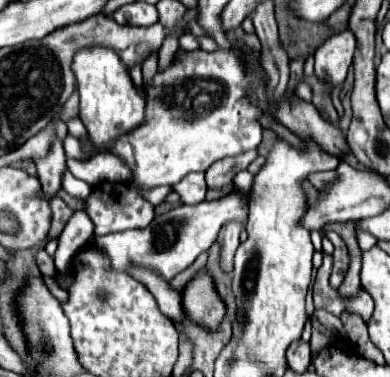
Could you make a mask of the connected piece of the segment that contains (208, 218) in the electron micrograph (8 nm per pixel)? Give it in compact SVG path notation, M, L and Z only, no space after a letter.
M232 187L232 191L216 201L204 199L202 203L196 205L176 205L168 213L158 215L158 235L156 235L156 223L150 223L146 229L134 229L134 231L122 231L122 233L112 233L106 237L92 237L90 243L100 247L102 251L108 253L112 267L118 271L128 271L132 265L142 265L150 267L162 273L164 279L174 279L180 271L190 267L196 257L204 251L210 249L210 245L216 241L222 225L230 221L246 223L248 219L248 201L250 201L250 191L238 191Z

